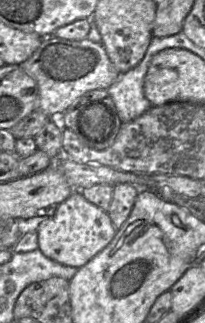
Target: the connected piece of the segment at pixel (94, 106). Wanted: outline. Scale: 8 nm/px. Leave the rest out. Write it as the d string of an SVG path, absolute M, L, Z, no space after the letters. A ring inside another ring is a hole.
M107 89L89 91L75 100L61 115L59 123L95 150L110 147L122 125Z

